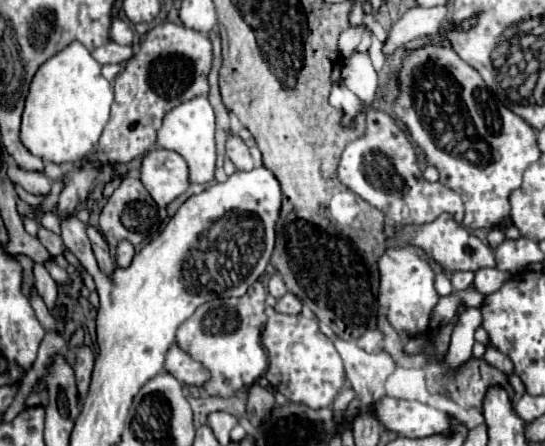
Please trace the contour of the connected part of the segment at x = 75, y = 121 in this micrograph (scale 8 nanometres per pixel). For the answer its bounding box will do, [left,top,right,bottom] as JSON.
[20,43,113,163]

